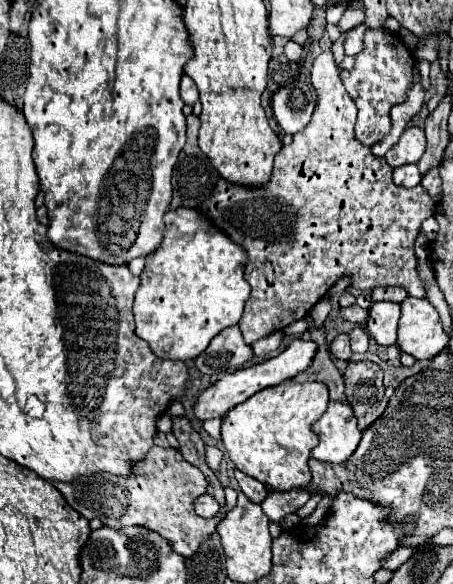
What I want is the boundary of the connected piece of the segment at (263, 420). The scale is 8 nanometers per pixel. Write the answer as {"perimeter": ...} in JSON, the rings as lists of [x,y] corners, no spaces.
{"perimeter":[[[288,380],[254,394],[224,418],[222,440],[230,460],[240,472],[276,492],[308,486],[312,480],[308,468],[310,450],[318,442],[318,436],[312,434],[312,424],[324,414],[326,404],[328,388],[320,382],[296,384]]]}

